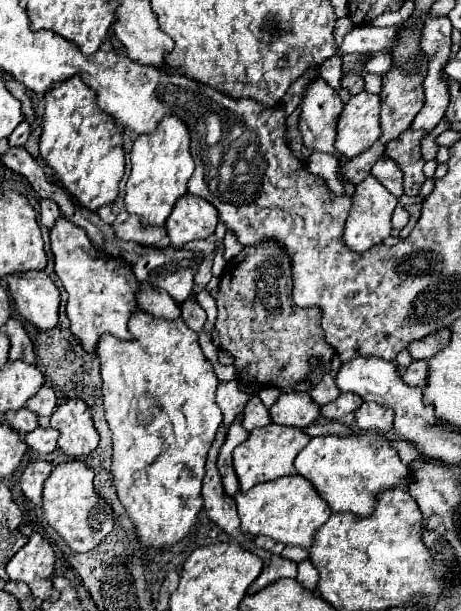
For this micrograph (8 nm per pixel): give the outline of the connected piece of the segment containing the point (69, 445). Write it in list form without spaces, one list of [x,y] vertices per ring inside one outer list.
[[[82,399],[62,403],[54,413],[50,427],[60,431],[58,447],[70,457],[84,457],[98,445],[98,433],[88,405]]]

